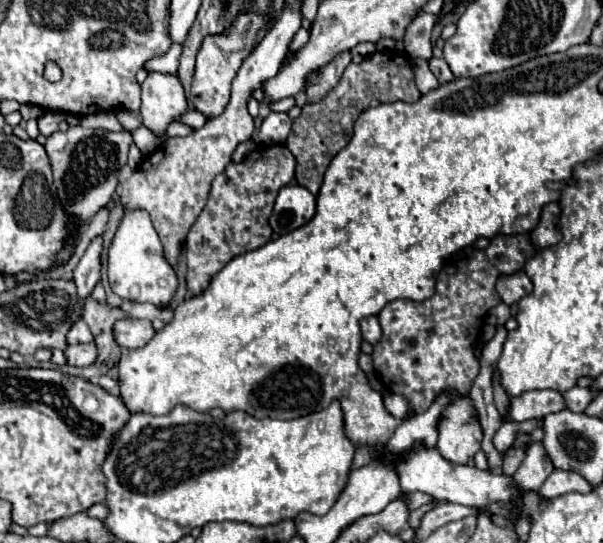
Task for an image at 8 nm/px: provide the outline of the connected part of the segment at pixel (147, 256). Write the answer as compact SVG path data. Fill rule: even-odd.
M124 208L124 216L108 248L108 282L112 292L118 294L122 300L148 302L154 306L166 306L176 294L178 288L176 272L164 258L164 246L146 210Z

